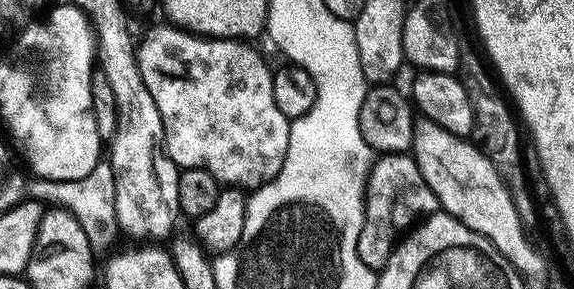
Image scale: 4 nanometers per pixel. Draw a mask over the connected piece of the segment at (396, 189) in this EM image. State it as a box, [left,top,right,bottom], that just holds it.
[358,152,440,272]

